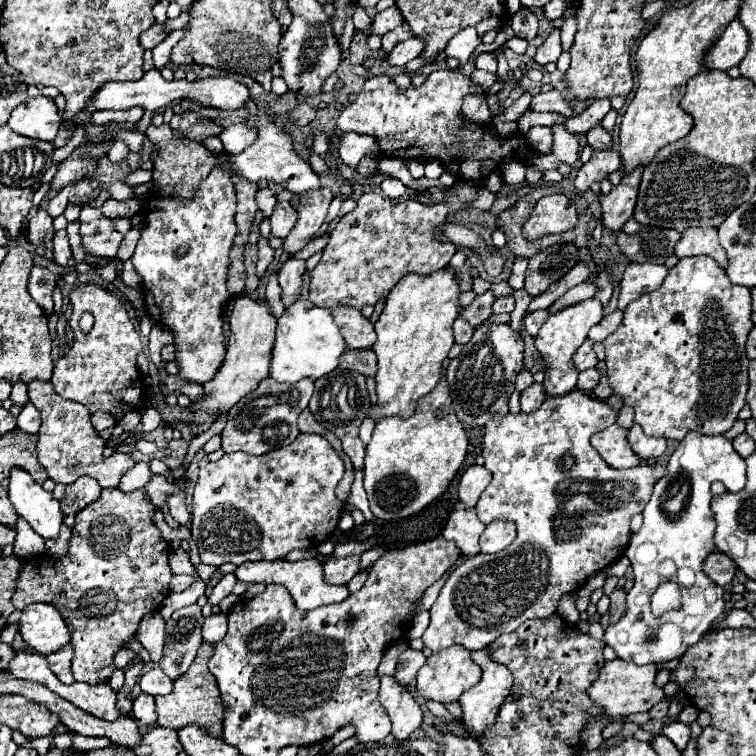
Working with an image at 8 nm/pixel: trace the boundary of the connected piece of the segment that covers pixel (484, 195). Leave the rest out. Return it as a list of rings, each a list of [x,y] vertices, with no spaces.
[[[483,188],[483,190],[479,192],[479,196],[477,196],[477,200],[473,202],[473,208],[477,208],[477,210],[489,210],[495,200],[497,200],[497,194],[493,194],[493,192],[489,192],[487,188]]]

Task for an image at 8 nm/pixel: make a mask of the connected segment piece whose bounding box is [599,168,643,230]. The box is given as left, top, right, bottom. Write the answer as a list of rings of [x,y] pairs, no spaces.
[[[637,168],[631,174],[625,174],[617,186],[611,186],[611,190],[607,194],[599,192],[603,228],[621,230],[623,224],[633,216],[635,198],[637,198],[637,190],[639,190],[639,182],[641,182],[641,172],[643,172],[643,168]]]

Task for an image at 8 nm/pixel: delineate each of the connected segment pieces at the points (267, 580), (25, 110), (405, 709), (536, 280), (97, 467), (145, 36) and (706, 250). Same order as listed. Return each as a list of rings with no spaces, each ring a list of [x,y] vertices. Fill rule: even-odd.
[[[277,560],[277,562],[253,562],[253,564],[241,564],[235,570],[237,580],[241,582],[263,582],[263,584],[283,584],[289,594],[293,596],[295,604],[299,610],[313,610],[325,604],[335,604],[335,602],[343,602],[349,596],[347,586],[329,586],[323,580],[323,566],[319,560],[299,560],[299,562],[289,562],[289,560]]]
[[[45,96],[29,98],[25,104],[19,104],[11,112],[7,126],[21,136],[53,142],[59,130],[57,106],[51,98],[45,98]]]
[[[383,676],[381,688],[379,688],[379,702],[387,710],[391,718],[391,734],[397,740],[407,740],[415,730],[419,730],[423,722],[421,706],[415,702],[415,698],[409,694],[409,690],[401,684],[397,684],[395,678]]]
[[[555,244],[529,258],[525,272],[525,290],[531,296],[539,296],[545,288],[565,276],[577,262],[577,246],[573,244]]]
[[[31,382],[29,400],[41,412],[41,428],[37,442],[37,456],[43,468],[47,470],[53,482],[71,484],[81,476],[91,476],[99,482],[101,488],[117,488],[121,474],[135,464],[129,454],[111,454],[103,456],[105,440],[91,426],[91,414],[83,404],[65,400],[59,396],[49,382]]]
[[[153,24],[153,28],[145,30],[145,32],[139,36],[139,44],[141,44],[143,48],[153,48],[153,46],[159,44],[161,40],[165,40],[165,36],[167,36],[167,32],[163,30],[163,26],[161,26],[161,24]]]
[[[685,228],[681,232],[681,240],[675,244],[675,256],[699,256],[707,254],[719,262],[721,268],[727,264],[727,256],[723,246],[717,240],[715,228]]]

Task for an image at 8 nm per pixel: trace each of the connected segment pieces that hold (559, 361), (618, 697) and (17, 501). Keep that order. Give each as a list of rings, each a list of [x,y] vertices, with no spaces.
[[[589,298],[589,300],[583,300],[581,304],[575,304],[557,314],[551,314],[547,322],[541,326],[535,338],[535,347],[547,362],[547,378],[543,380],[543,386],[549,396],[561,396],[575,390],[579,372],[571,370],[571,356],[585,342],[589,328],[595,326],[601,318],[603,318],[603,304],[597,298]]]
[[[625,660],[605,662],[599,668],[599,676],[591,684],[587,694],[595,704],[599,704],[603,708],[603,714],[609,718],[627,716],[627,714],[635,714],[635,712],[647,712],[651,706],[655,706],[657,702],[661,702],[665,698],[663,690],[655,686],[655,674],[657,674],[655,664],[637,666],[637,664],[625,662]]]
[[[11,468],[7,492],[17,514],[23,516],[37,534],[57,538],[63,514],[51,492],[43,490],[23,468]]]

